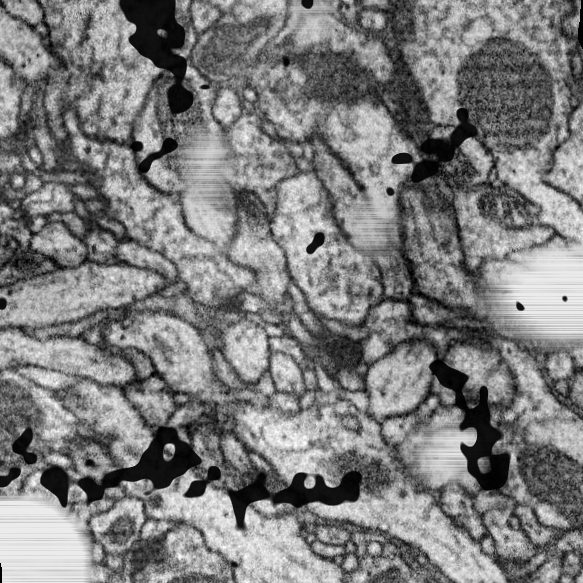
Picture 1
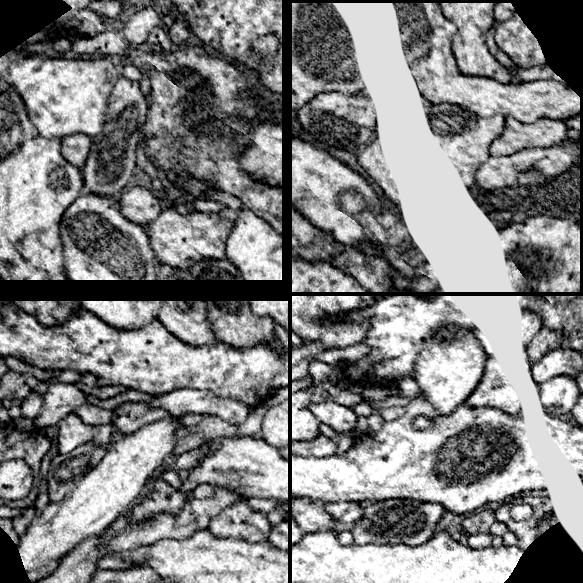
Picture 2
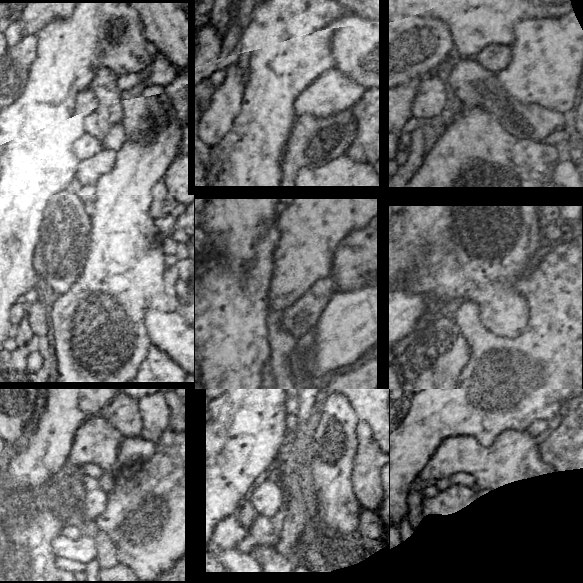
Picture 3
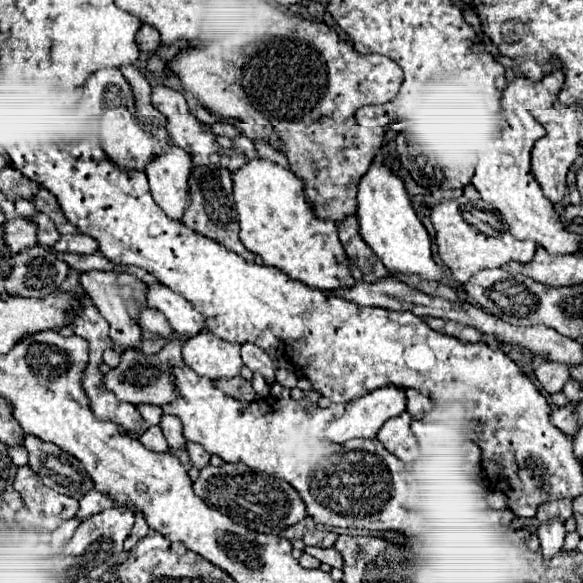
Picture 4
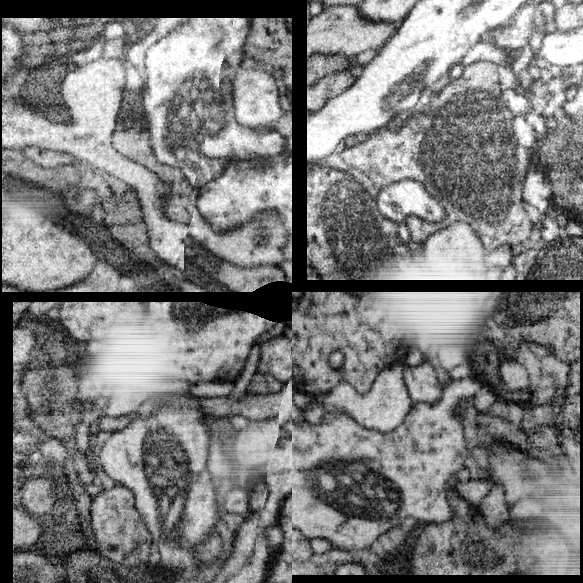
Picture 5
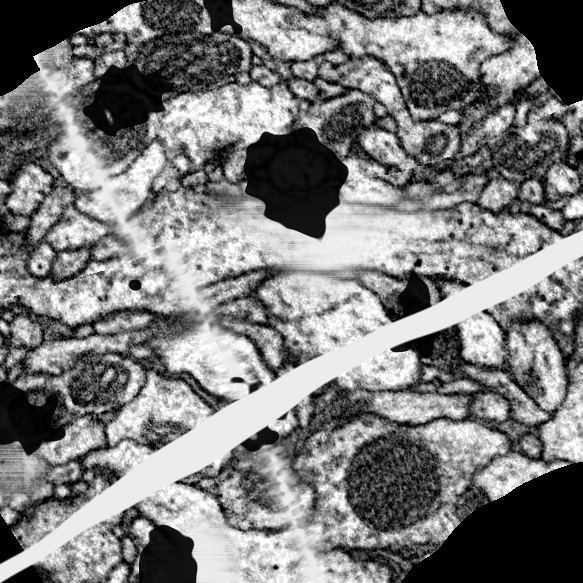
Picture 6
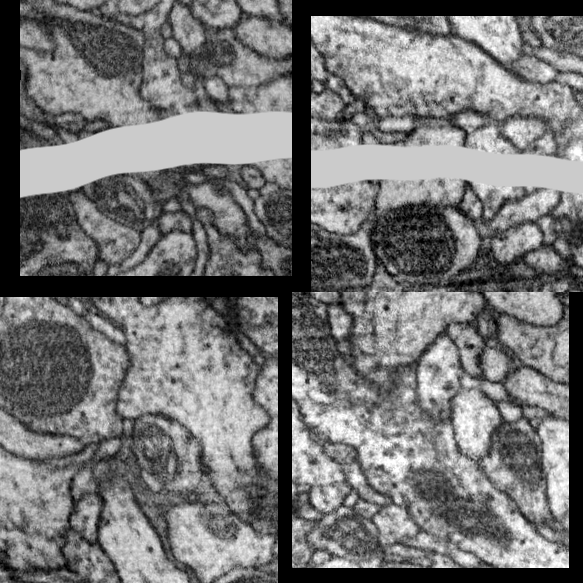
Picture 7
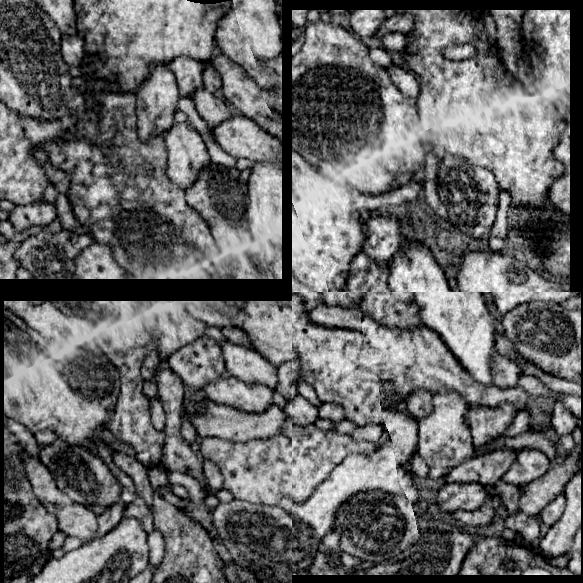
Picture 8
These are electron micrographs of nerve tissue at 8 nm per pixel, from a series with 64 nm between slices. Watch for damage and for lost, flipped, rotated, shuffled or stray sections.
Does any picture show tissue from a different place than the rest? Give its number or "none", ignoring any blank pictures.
5

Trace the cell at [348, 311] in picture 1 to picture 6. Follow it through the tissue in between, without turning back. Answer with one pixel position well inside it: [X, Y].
[321, 318]

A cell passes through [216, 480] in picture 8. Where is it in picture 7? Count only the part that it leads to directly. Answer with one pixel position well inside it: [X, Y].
[255, 180]

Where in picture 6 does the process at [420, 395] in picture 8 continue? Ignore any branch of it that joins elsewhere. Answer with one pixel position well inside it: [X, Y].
[106, 248]

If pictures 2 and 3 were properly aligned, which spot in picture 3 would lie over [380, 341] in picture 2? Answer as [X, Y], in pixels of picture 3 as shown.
[229, 307]

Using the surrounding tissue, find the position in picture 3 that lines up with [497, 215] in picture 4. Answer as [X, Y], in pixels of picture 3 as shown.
[398, 417]

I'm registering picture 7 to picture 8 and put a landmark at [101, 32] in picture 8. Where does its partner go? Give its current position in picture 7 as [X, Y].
[369, 304]

